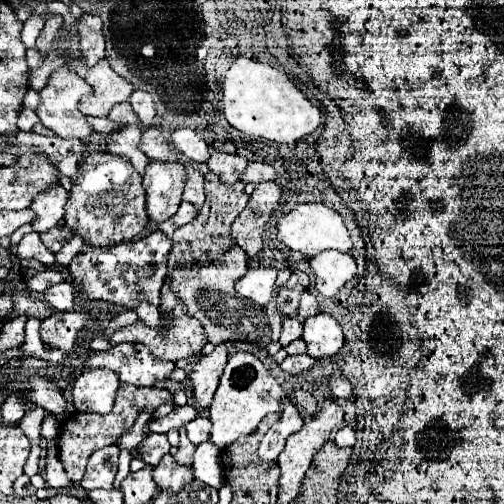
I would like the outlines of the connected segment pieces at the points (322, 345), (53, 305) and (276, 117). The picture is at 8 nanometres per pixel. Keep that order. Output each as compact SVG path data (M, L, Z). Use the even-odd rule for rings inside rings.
M318 313L304 321L302 339L306 341L306 353L314 359L336 355L342 349L344 335L332 315Z
M62 281L44 291L44 301L54 311L70 311L74 307L74 287L68 281Z
M238 57L223 78L222 113L234 129L256 139L274 139L282 145L296 143L300 137L312 133L322 117L320 109L282 71L244 57Z

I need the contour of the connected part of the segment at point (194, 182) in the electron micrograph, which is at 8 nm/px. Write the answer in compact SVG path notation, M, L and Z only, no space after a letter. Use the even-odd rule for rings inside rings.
M186 169L188 171L188 181L184 187L184 195L182 201L188 201L196 207L196 211L202 211L202 203L204 203L204 175L200 171L194 169Z

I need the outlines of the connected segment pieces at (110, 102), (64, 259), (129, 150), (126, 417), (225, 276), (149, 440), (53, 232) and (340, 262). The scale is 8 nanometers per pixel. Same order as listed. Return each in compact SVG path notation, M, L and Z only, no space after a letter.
M100 59L94 67L88 69L86 81L94 89L94 93L82 99L82 103L78 103L82 115L106 117L114 105L128 101L134 91L132 83L116 75L106 59Z
M72 237L72 241L68 241L68 243L56 253L56 261L58 261L58 265L68 267L70 261L72 261L72 257L74 257L74 253L78 253L78 249L80 249L82 245L84 245L84 241L82 241L80 237Z
M132 123L132 125L124 125L120 127L116 133L106 137L106 149L114 155L122 155L126 159L130 159L130 163L144 173L146 165L150 163L150 159L138 149L140 145L140 137L142 137L142 127Z
M120 383L114 409L108 415L94 415L94 413L72 413L62 425L60 425L60 437L58 437L58 451L60 461L66 469L68 479L78 485L82 481L82 475L86 471L88 457L108 445L114 445L136 421L138 409L158 409L162 403L172 401L170 391L166 389L152 389L152 387L134 387L128 383Z
M238 245L228 247L228 251L224 255L220 255L218 259L214 259L210 265L198 265L198 261L194 263L196 269L174 269L172 277L170 277L170 287L174 291L174 295L178 297L178 301L186 307L186 315L198 319L206 331L206 339L212 345L218 343L226 343L226 341L248 341L248 343L256 343L258 347L266 347L270 343L270 327L268 327L268 319L262 307L248 303L246 299L242 299L236 291L234 291L234 283L246 273L248 265L246 265L248 255L244 251L240 251Z
M150 433L138 447L138 457L150 465L150 467L156 467L162 459L162 455L166 455L170 451L170 443L168 443L168 437L166 435L156 435L156 433Z
M52 227L50 231L42 233L40 239L42 239L42 243L44 243L46 249L50 249L52 253L56 253L64 245L66 235L74 235L74 231L70 227L62 227L62 229L60 227Z
M322 251L318 255L306 257L306 261L314 273L320 295L336 295L356 275L354 257L342 255L338 251Z

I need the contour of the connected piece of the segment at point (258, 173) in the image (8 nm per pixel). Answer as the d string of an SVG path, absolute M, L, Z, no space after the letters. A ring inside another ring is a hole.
M250 163L246 171L242 173L242 183L262 183L262 181L272 181L276 177L276 171L268 163Z

